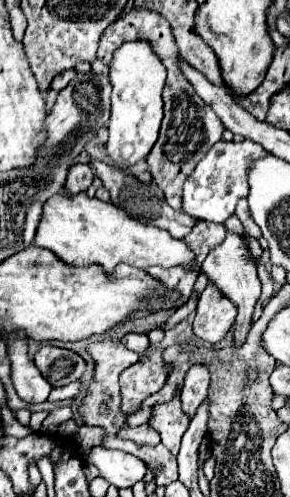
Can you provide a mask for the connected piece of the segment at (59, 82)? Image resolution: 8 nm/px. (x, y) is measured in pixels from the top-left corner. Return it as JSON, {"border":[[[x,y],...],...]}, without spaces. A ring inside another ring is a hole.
{"border":[[[69,69],[58,75],[52,82],[51,88],[56,91],[61,91],[74,79],[77,72],[74,69]]]}

